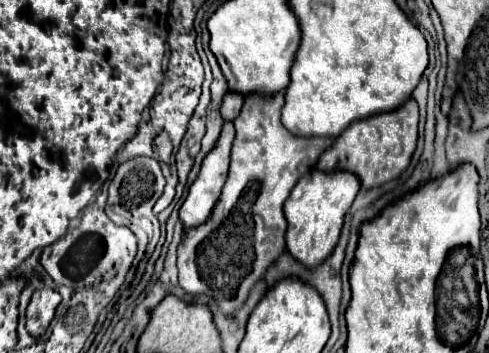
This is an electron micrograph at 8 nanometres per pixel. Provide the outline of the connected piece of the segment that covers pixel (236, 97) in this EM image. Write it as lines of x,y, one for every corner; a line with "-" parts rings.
228,92
226,96
224,96
224,102
222,102
222,108
220,108
220,112
222,112
222,116
224,116
224,120
228,120
228,122
232,122
238,114
240,114
240,108
242,108
242,102
244,102
244,96
240,94
240,92

